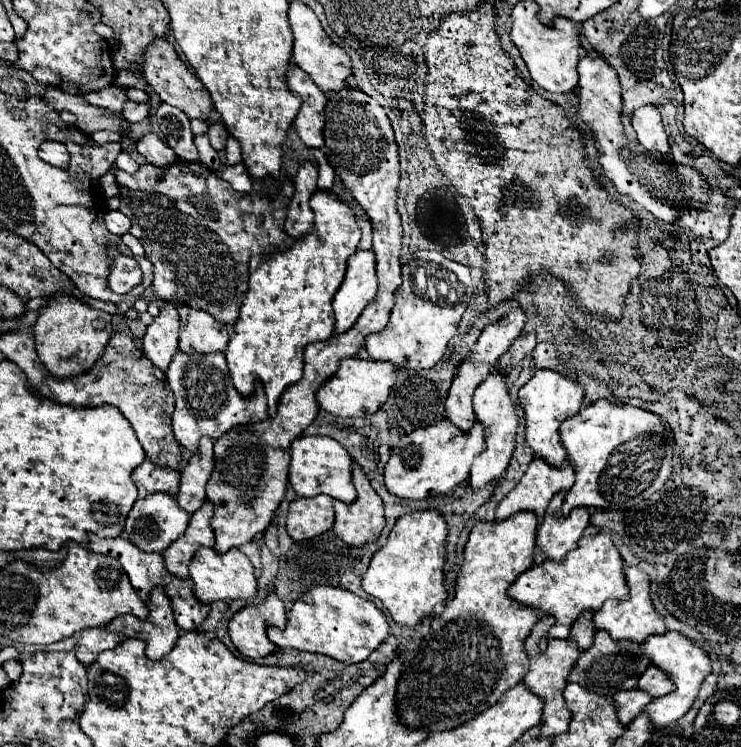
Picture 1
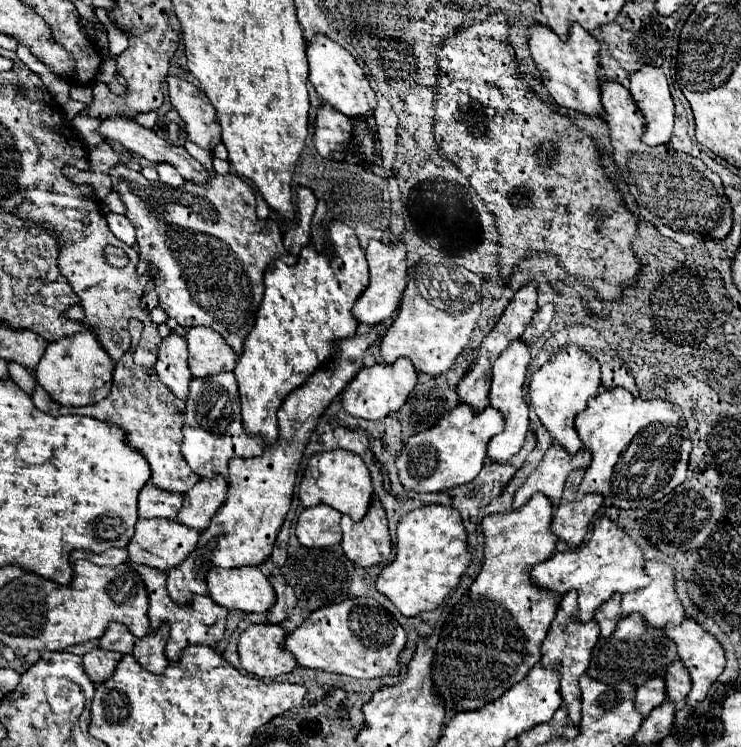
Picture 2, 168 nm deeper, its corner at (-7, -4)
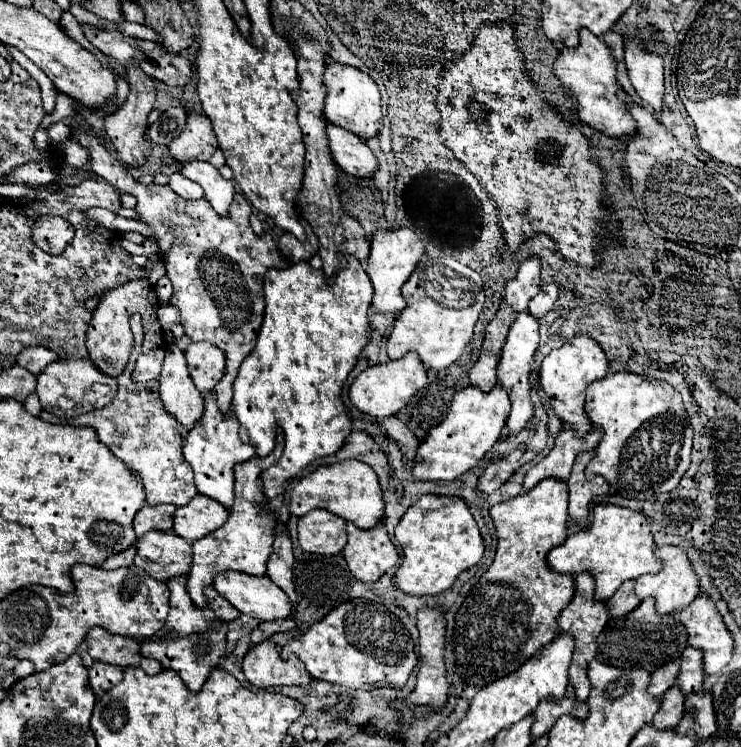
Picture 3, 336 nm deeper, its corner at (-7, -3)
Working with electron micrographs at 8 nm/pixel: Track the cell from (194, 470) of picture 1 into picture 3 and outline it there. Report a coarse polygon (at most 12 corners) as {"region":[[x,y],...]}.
{"region":[[197,493],[177,507],[173,529],[193,543],[219,529],[229,511]]}

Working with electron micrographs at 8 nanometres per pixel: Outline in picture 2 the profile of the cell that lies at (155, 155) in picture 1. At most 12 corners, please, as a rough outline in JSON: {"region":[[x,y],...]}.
{"region":[[167,164],[155,166],[159,180],[167,186],[179,188],[185,184],[181,174]]}

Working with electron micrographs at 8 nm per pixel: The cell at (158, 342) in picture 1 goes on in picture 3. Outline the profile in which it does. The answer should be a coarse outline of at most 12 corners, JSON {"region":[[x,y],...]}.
{"region":[[177,345],[159,377],[165,409],[187,429],[203,415],[203,395]]}

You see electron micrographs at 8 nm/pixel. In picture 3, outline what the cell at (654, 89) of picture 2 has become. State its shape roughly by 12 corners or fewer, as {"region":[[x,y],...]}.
{"region":[[625,45],[637,95],[659,115],[665,95],[663,59]]}

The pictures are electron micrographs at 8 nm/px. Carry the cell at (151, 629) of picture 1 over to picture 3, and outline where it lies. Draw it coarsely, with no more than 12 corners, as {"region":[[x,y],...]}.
{"region":[[93,627],[87,651],[95,661],[141,667],[155,675],[159,661],[141,657],[141,647],[123,635]]}

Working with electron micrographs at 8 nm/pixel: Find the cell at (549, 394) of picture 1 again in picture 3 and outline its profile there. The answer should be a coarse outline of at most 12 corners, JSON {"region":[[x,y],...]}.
{"region":[[577,335],[541,363],[547,403],[577,437],[585,389],[605,377],[599,343]]}

